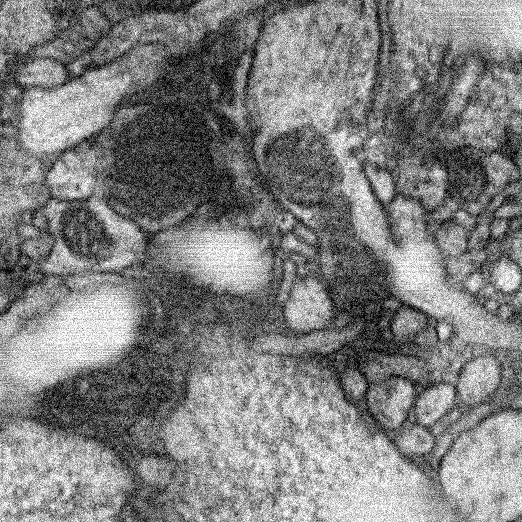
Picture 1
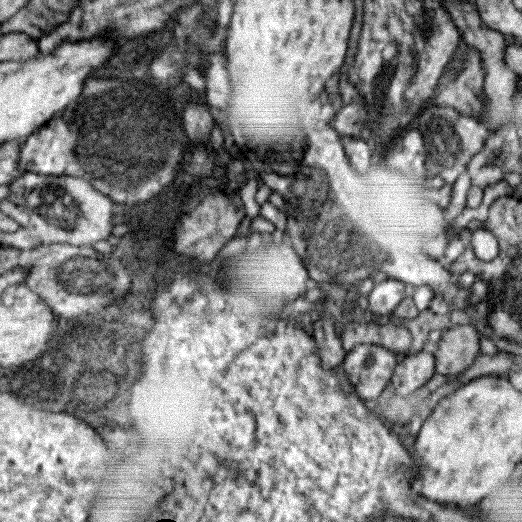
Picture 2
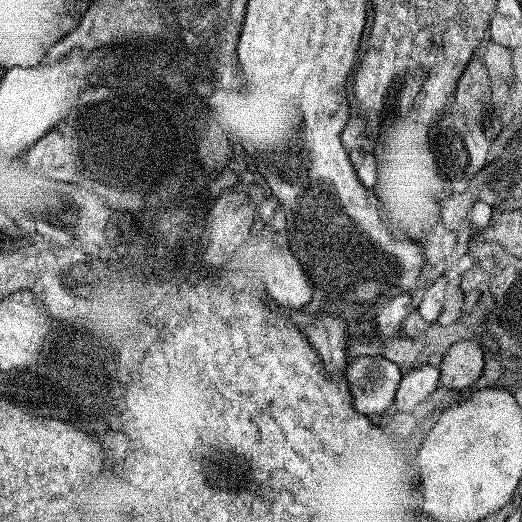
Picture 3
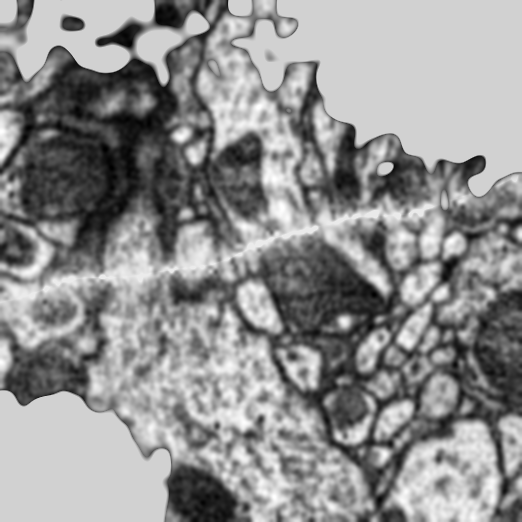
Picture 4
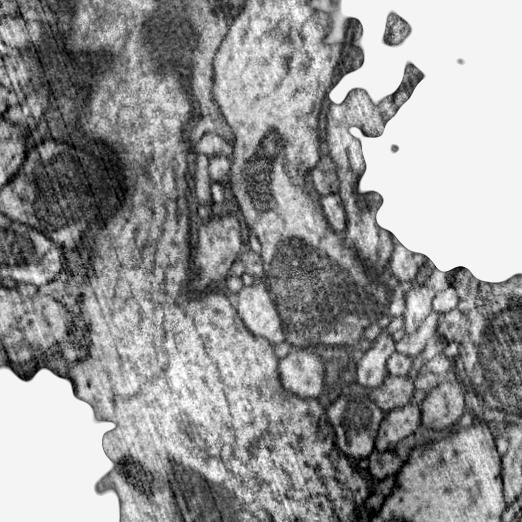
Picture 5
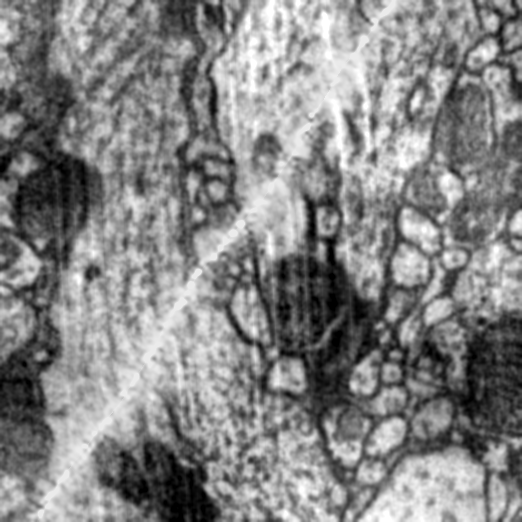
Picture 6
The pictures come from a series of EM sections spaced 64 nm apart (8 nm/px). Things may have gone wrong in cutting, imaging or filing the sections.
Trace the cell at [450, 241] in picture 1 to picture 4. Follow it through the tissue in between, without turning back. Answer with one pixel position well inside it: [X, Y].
[424, 277]

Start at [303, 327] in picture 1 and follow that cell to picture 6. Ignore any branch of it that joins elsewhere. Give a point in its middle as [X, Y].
[247, 309]

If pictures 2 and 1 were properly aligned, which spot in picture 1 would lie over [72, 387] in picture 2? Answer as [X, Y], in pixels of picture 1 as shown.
[92, 412]

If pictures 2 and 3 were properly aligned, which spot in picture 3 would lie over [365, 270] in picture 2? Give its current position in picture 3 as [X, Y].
[371, 283]

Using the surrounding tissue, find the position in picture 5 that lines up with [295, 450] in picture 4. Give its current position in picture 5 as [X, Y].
[300, 458]

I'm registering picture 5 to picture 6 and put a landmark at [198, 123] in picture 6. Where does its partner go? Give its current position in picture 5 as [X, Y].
[206, 109]

